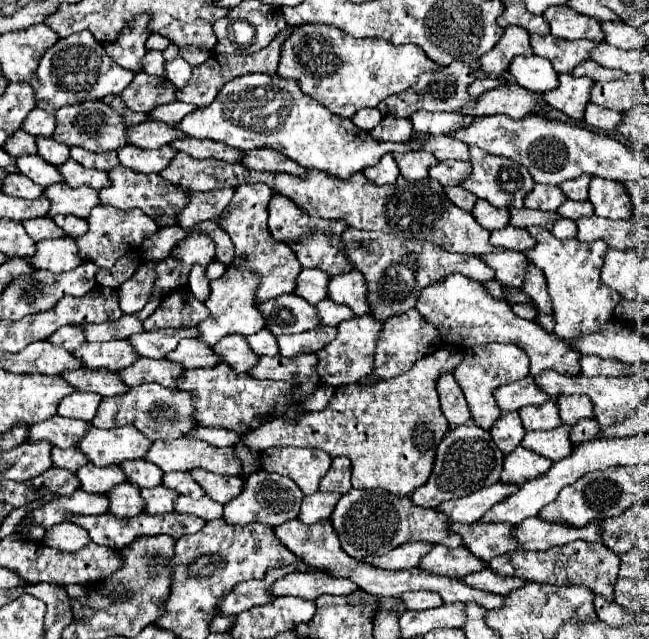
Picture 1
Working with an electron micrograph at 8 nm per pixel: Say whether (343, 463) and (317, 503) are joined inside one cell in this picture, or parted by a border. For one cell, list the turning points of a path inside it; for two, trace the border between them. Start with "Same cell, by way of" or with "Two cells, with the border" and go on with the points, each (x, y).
Two cells, with the border (319, 489), (321, 491), (339, 492), (343, 495)

